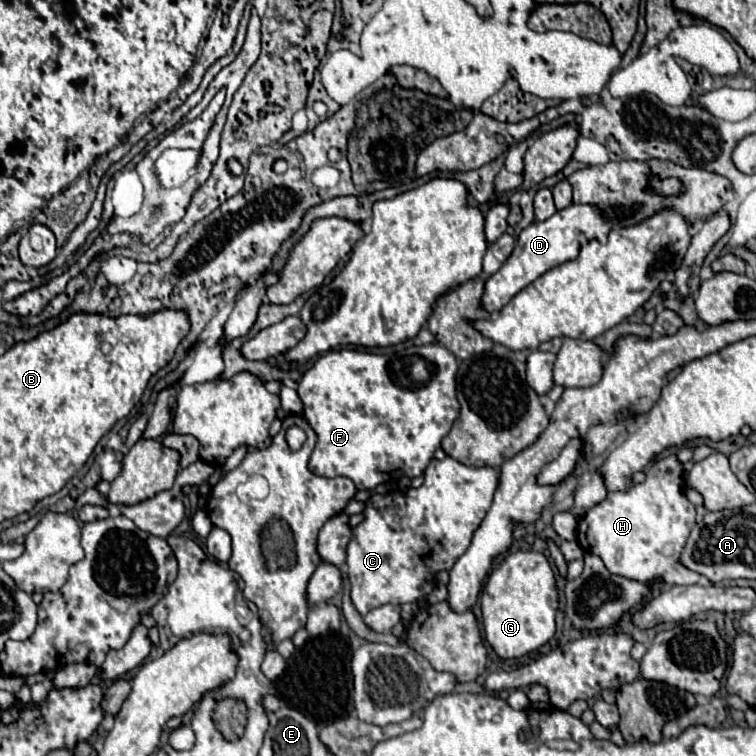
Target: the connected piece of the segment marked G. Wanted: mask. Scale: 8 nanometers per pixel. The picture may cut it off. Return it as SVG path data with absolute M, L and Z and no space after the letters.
M533 550L511 552L489 574L481 592L485 638L499 658L521 658L539 650L555 636L557 606L559 592L549 560L541 552Z

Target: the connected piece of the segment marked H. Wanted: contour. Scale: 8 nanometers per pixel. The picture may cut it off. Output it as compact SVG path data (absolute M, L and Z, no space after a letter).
M675 456L655 462L647 470L647 480L635 484L629 492L609 492L607 498L595 504L585 516L579 518L577 540L583 550L597 554L611 574L635 580L635 582L665 582L673 584L697 584L699 574L681 564L681 552L689 538L689 532L695 526L695 508L683 494L683 466Z

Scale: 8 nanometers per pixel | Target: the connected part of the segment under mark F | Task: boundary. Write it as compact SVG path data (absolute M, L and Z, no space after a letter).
M441 344L411 346L393 356L357 350L331 350L325 356L319 356L297 382L297 392L305 406L303 414L319 438L309 468L327 478L351 478L357 490L375 490L395 476L423 476L435 450L441 446L443 436L451 430L461 412L455 394L455 376L457 360Z

